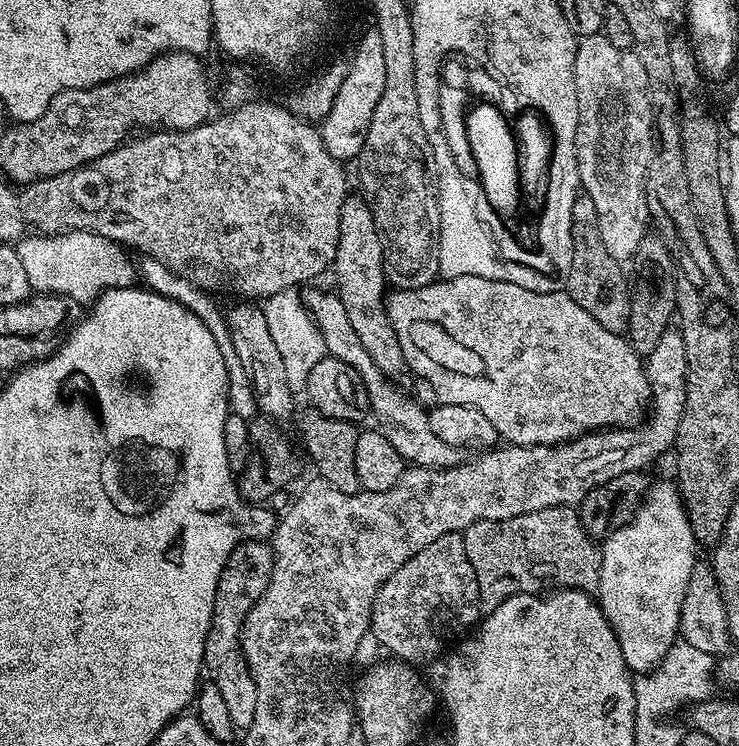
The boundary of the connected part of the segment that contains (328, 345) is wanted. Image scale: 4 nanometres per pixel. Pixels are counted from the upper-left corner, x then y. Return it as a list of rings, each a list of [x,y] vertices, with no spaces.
[[[311,288],[307,289],[308,293],[303,293],[302,299],[322,334],[325,353],[335,354],[339,360],[346,362],[346,366],[350,366],[360,375],[366,386],[371,415],[374,420],[376,416],[377,422],[380,423],[377,424],[379,431],[383,432],[386,438],[390,438],[390,446],[394,446],[394,450],[398,451],[405,463],[415,467],[452,468],[463,463],[464,454],[460,448],[447,445],[431,433],[425,408],[417,404],[411,395],[403,396],[396,386],[389,383],[380,373],[378,366],[374,366],[374,358],[366,354],[366,346],[362,346],[354,326],[350,326],[350,318],[346,318],[346,306],[342,306],[339,295],[335,291],[323,292],[320,288]]]

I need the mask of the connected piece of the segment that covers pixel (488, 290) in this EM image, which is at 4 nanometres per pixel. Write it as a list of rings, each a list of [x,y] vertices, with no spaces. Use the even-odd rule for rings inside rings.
[[[453,276],[437,279],[434,284],[421,288],[401,288],[387,293],[386,307],[388,321],[394,326],[394,334],[398,338],[398,346],[402,346],[405,365],[416,371],[421,380],[434,386],[437,401],[442,404],[458,406],[474,406],[474,410],[482,410],[482,414],[494,425],[497,437],[509,445],[522,447],[539,444],[562,444],[571,441],[575,436],[585,436],[588,432],[599,432],[602,428],[627,428],[645,415],[650,404],[648,394],[648,374],[642,358],[633,350],[631,344],[621,333],[606,330],[606,326],[594,322],[578,302],[569,296],[567,291],[535,292],[526,290],[526,286],[514,286],[514,282],[491,280],[477,276]]]

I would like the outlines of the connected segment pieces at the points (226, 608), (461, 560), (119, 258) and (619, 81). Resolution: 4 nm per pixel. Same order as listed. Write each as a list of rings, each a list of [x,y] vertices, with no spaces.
[[[245,540],[238,545],[226,562],[222,574],[218,578],[212,625],[204,643],[203,671],[214,686],[218,686],[222,698],[226,702],[226,710],[230,714],[230,722],[238,730],[246,730],[254,722],[254,709],[258,702],[258,694],[254,686],[254,678],[244,661],[240,650],[240,631],[244,628],[244,620],[250,610],[262,598],[272,573],[272,550],[263,540]]]
[[[451,532],[438,538],[438,542],[430,542],[426,550],[418,550],[410,562],[398,566],[398,570],[386,578],[372,607],[370,632],[388,651],[385,653],[413,666],[421,666],[437,659],[481,616],[478,578],[474,566],[470,566],[470,558],[466,558],[464,537]]]
[[[61,232],[55,236],[29,234],[15,245],[18,258],[22,258],[22,267],[27,270],[33,289],[37,293],[53,292],[71,300],[91,302],[101,296],[108,288],[130,288],[137,283],[138,268],[121,245],[115,240],[107,240],[93,232]]]
[[[602,34],[581,36],[574,58],[574,90],[578,94],[576,157],[583,195],[594,201],[602,246],[610,258],[631,261],[638,242],[649,235],[646,178],[654,147],[652,107],[642,58],[630,48],[614,46]]]

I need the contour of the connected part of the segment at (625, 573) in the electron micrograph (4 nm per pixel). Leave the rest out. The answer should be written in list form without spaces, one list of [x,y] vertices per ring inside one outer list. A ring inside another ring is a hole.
[[[671,479],[660,480],[657,484],[656,481],[649,483],[644,499],[632,515],[632,520],[604,537],[602,570],[598,574],[598,586],[594,596],[618,638],[618,646],[622,646],[622,658],[626,658],[629,672],[654,672],[680,636],[682,602],[686,598],[690,574],[698,563],[696,548],[698,549],[698,541],[688,521],[680,489]]]

